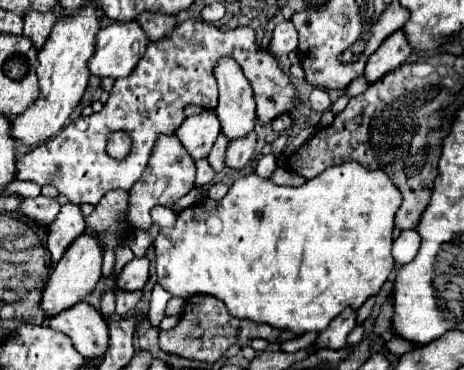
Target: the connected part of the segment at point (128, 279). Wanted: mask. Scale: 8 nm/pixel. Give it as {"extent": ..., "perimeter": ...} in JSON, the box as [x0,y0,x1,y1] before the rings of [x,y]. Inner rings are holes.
{"extent":[116,257,148,291],"perimeter":[[[134,257],[130,263],[126,263],[116,277],[116,287],[124,291],[136,291],[142,289],[148,279],[148,259],[146,257]]]}

